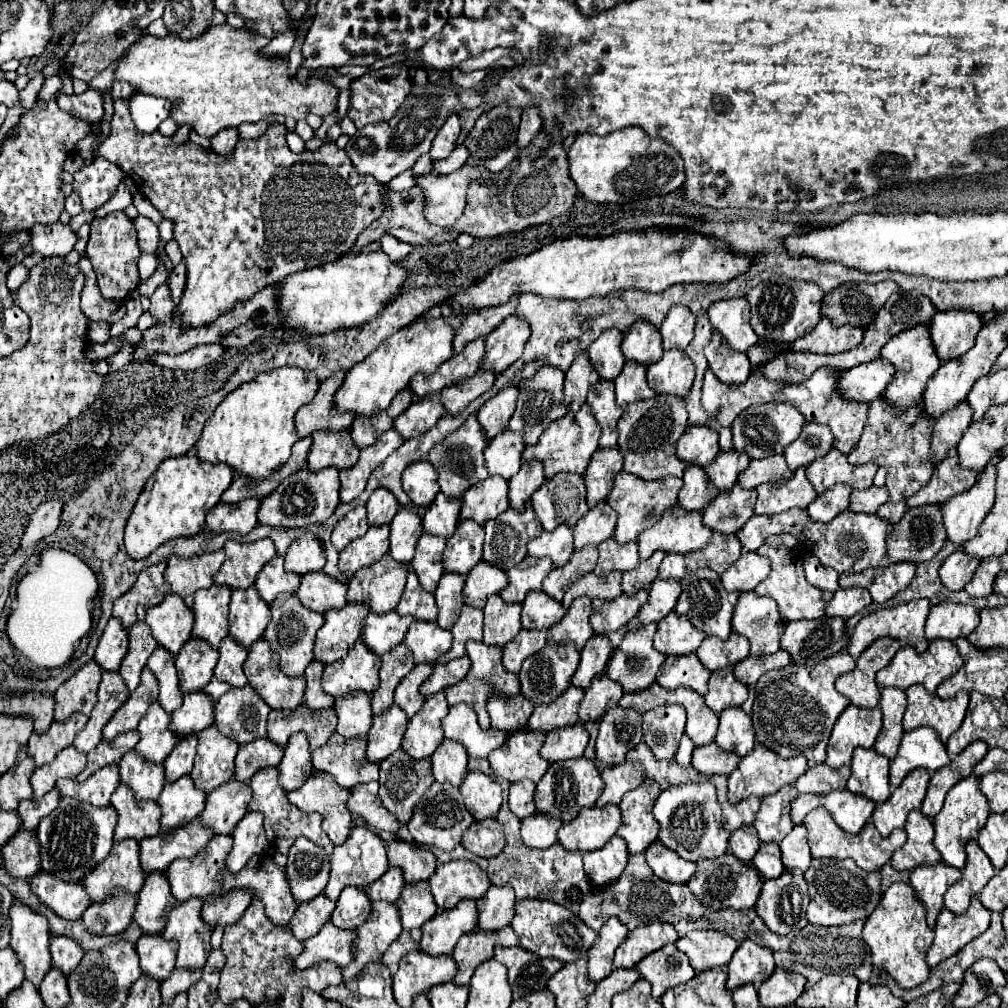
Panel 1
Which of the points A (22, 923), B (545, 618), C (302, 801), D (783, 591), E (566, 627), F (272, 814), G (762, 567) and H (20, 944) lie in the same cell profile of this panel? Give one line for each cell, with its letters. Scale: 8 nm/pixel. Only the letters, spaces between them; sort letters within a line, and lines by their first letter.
A H
B
C
D
E
F
G

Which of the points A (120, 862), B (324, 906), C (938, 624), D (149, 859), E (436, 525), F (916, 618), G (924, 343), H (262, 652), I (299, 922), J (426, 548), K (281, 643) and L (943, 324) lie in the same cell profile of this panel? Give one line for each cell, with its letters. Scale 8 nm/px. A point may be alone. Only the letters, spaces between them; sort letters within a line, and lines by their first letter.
A
B I
C
D
E
F
G
H
J
K
L

